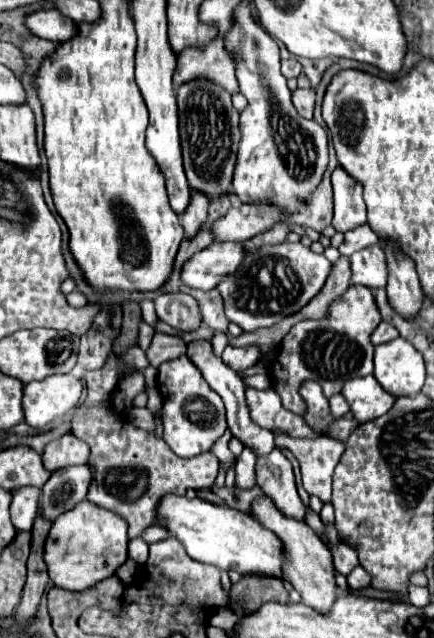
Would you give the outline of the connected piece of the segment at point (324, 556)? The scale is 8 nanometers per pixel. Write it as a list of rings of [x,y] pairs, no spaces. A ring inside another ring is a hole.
[[[257,498],[253,502],[251,516],[257,518],[265,528],[277,532],[277,536],[283,540],[287,556],[285,556],[285,580],[293,584],[293,588],[301,594],[301,602],[315,612],[327,614],[333,606],[333,600],[337,600],[337,582],[335,582],[335,566],[329,548],[317,538],[317,534],[303,522],[287,518],[277,510],[277,506],[267,498]]]

